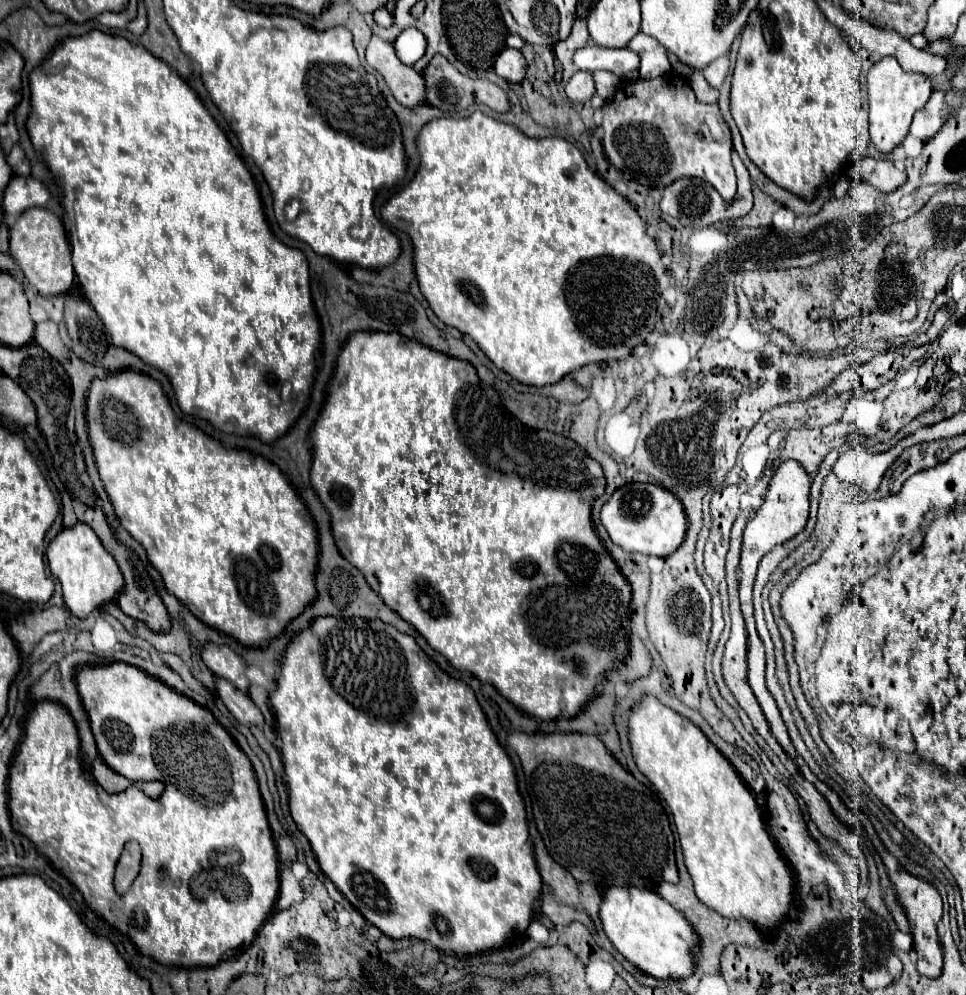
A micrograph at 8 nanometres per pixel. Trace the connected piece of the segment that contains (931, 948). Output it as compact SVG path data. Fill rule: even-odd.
M877 841L877 852L881 856L887 873L894 887L896 887L896 895L900 905L906 909L908 921L912 925L912 937L914 937L914 951L916 951L916 967L922 975L926 977L938 977L942 971L942 947L938 941L938 921L942 919L942 897L938 893L938 889L930 883L924 881L922 877L910 875L906 869L902 868L896 858L891 853L880 853L880 841Z

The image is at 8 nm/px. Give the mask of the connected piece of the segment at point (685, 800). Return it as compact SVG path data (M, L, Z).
M644 697L642 703L632 709L628 723L638 769L664 795L676 819L684 863L694 881L698 899L724 917L746 919L764 929L780 927L794 903L794 871L770 837L762 809L750 789L744 785L742 777L736 773L736 769L732 769L732 765L728 765L724 755L704 737L704 733L692 725L692 721L680 717L676 711L662 705L656 697Z

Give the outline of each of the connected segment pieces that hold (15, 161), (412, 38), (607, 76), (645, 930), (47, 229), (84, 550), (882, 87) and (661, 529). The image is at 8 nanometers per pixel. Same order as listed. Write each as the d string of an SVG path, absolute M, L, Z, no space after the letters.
M18 143L8 153L8 165L12 167L14 175L30 175L30 171L32 171L30 161L26 159L26 153L24 153L24 149Z
M414 27L404 29L398 35L398 39L394 41L394 49L396 49L396 55L400 57L400 61L414 65L426 53L426 37Z
M596 71L594 73L594 81L596 81L596 93L608 101L614 97L618 85L620 85L620 79L614 75L614 73L608 73L608 71Z
M610 887L600 905L600 919L612 945L646 975L656 979L684 979L694 973L700 937L688 919L658 893L638 887Z
M34 207L24 211L10 229L10 249L12 249L12 257L24 271L26 281L36 291L44 295L60 295L70 289L74 281L70 243L68 243L64 223L56 213L44 207Z
M76 523L72 529L64 529L56 535L56 539L48 545L46 551L50 573L60 581L64 591L66 607L78 617L86 619L94 609L112 603L124 591L124 577L112 559L112 555L100 545L100 539L88 525Z
M882 57L868 71L868 117L870 117L870 141L882 153L892 151L908 133L912 115L932 95L932 83L922 73L906 73L896 57Z
M626 483L600 511L602 525L612 541L630 553L666 557L674 553L684 541L688 529L688 515L680 499L656 483Z

